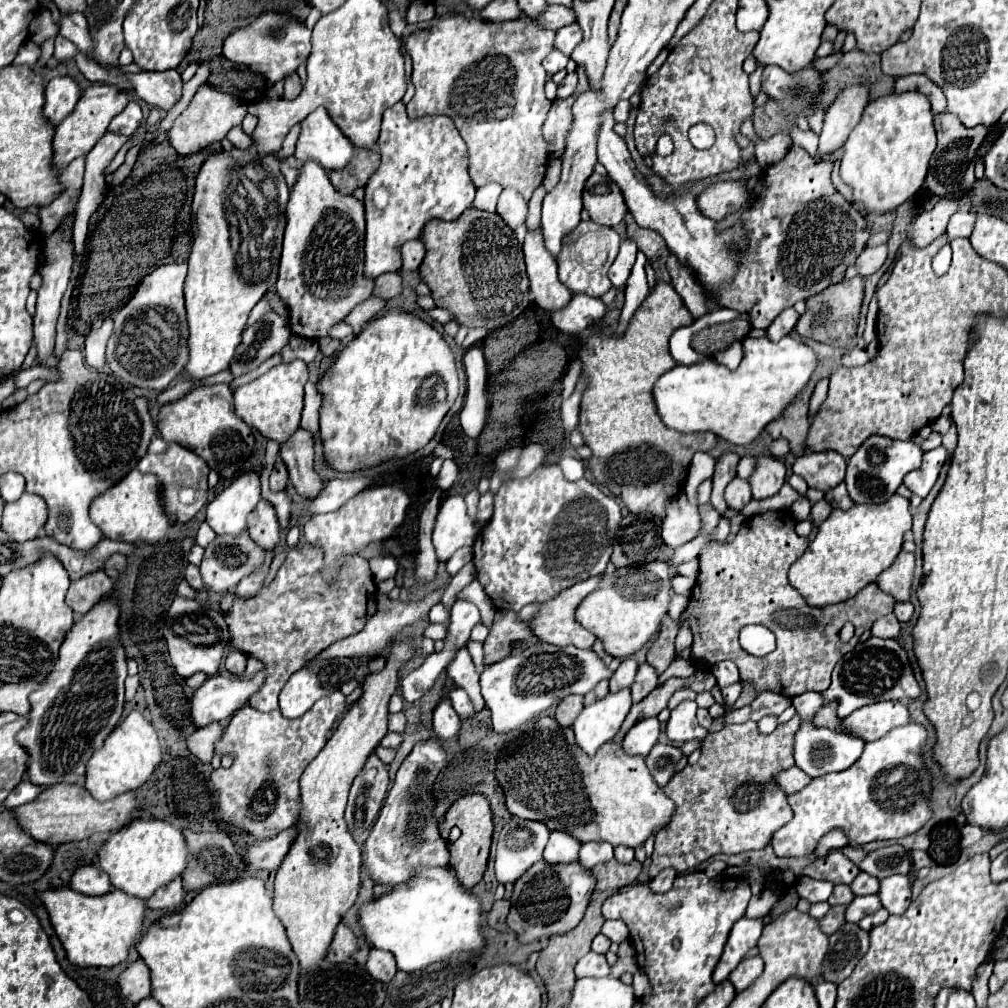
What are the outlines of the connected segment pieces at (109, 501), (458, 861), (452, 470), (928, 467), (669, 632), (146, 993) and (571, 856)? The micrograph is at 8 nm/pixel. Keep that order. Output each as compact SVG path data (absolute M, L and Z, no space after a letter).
M132 470L130 476L118 482L118 486L100 494L90 506L90 518L106 538L120 540L120 542L156 544L168 538L172 530L172 522L162 508L158 476L142 474L140 470Z
M470 794L470 796L462 796L460 800L456 800L450 806L450 810L446 812L444 820L442 820L442 830L440 830L442 838L446 838L454 826L458 826L462 834L460 834L460 838L456 842L450 844L450 856L452 856L450 864L458 872L458 878L462 880L462 884L466 888L472 888L474 884L478 884L482 880L482 874L486 870L490 842L492 842L492 832L494 832L492 808L490 808L490 802L486 800L486 796Z
M444 460L442 464L442 470L438 474L438 486L442 490L448 490L454 482L456 482L456 476L458 476L458 468L454 464L454 460Z
M938 446L938 448L930 450L930 452L926 452L924 460L922 460L922 466L918 470L906 474L904 486L908 490L912 490L914 494L918 494L920 498L926 498L926 494L936 484L940 468L946 462L946 458L948 458L948 452L946 452L944 446Z
M666 618L660 630L660 636L650 644L648 648L648 664L654 666L658 670L658 674L662 674L668 668L668 662L672 662L672 642L676 638L678 626L674 630L674 620Z
M136 960L132 966L128 966L120 974L120 988L122 988L122 994L134 1004L138 1004L140 1000L150 998L152 996L150 994L152 982L150 982L148 966L142 960Z
M552 832L544 848L544 860L548 864L572 864L578 862L580 842L566 832Z

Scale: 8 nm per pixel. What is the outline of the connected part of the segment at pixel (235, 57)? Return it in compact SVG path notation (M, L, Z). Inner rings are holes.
M266 12L256 18L248 28L242 28L230 34L224 42L224 56L236 64L246 64L254 72L258 70L270 84L278 82L280 78L296 72L296 68L308 60L312 52L310 30L292 16L280 16L274 12Z

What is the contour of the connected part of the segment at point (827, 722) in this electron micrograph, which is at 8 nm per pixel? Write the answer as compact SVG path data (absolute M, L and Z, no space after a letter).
M836 700L834 702L830 702L830 704L824 704L816 714L814 714L814 724L818 726L818 728L832 728L832 730L840 730L840 732L844 732L846 728L844 728L844 724L842 724L842 720L838 718L838 714L836 714Z

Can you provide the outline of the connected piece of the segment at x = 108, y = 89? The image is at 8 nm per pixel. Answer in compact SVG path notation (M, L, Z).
M92 84L82 92L80 102L76 104L74 112L68 114L58 126L56 126L56 134L54 134L54 164L58 170L64 170L74 158L88 154L94 144L102 138L102 134L108 130L110 120L120 114L128 104L128 96L110 84Z

